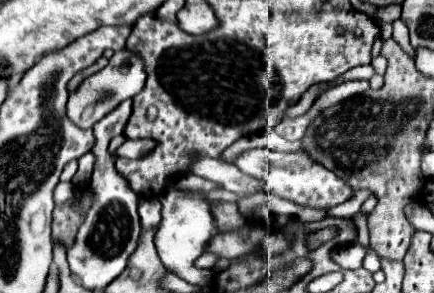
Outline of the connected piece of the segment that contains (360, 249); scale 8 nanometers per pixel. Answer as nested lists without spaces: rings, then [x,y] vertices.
[[[352,242],[348,246],[334,250],[334,262],[346,270],[358,270],[358,268],[362,268],[362,260],[364,260],[366,252],[368,252],[368,248],[364,248],[360,242]]]

